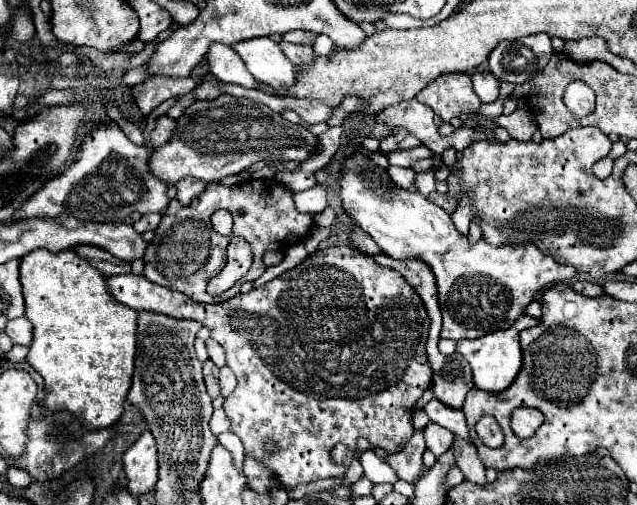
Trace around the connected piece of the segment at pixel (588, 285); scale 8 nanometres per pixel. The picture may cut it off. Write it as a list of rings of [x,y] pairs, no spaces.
[[[576,280],[572,284],[572,288],[578,292],[578,294],[584,294],[584,296],[602,296],[602,286],[596,284],[596,282],[586,282],[586,280]]]

